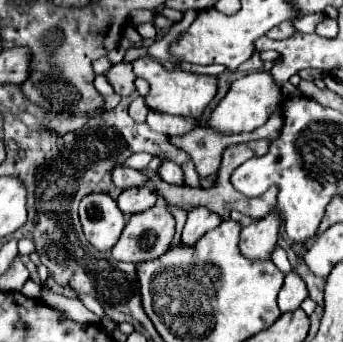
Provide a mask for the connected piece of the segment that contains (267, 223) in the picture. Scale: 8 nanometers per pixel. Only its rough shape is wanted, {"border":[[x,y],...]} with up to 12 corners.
{"border":[[277,209],[241,229],[241,251],[269,259],[283,219]]}

